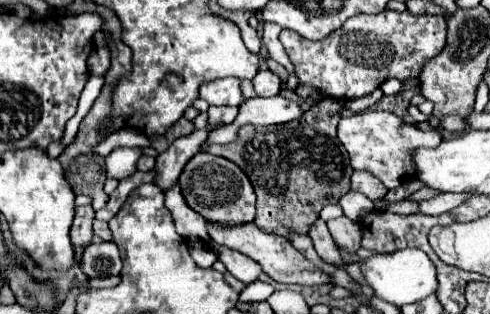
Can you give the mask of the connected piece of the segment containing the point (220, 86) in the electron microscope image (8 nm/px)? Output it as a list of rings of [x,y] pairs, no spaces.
[[[220,79],[210,81],[200,91],[200,97],[206,99],[210,105],[242,105],[246,97],[240,89],[240,79]]]

